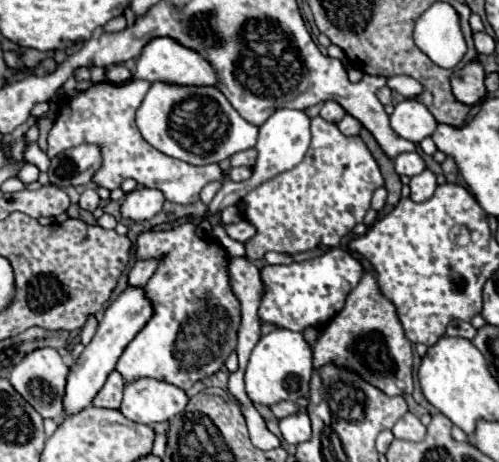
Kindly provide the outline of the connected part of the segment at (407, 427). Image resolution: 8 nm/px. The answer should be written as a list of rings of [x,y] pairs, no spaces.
[[[405,413],[395,425],[393,425],[393,435],[397,439],[405,439],[405,441],[423,441],[423,437],[427,435],[425,425],[413,415],[413,413]]]

